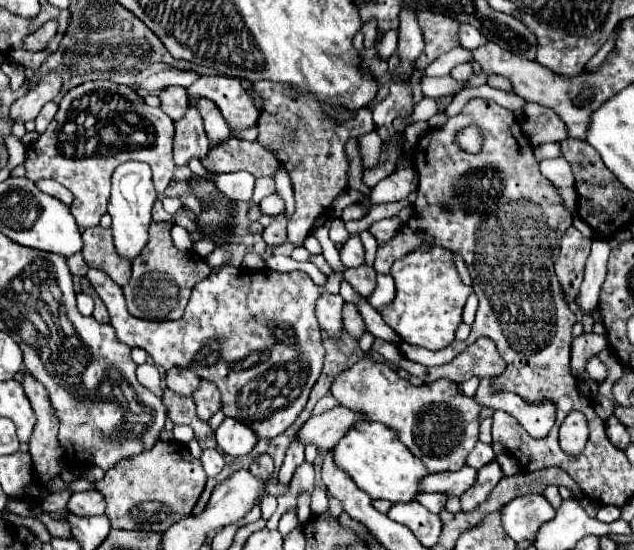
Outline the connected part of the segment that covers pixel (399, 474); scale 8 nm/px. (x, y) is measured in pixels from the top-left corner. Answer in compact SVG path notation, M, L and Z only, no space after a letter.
M365 420L355 422L351 430L331 450L335 466L343 470L357 484L359 490L367 492L373 500L383 498L389 502L409 502L419 492L417 482L427 474L419 458L415 458L397 434L385 424L369 424Z

